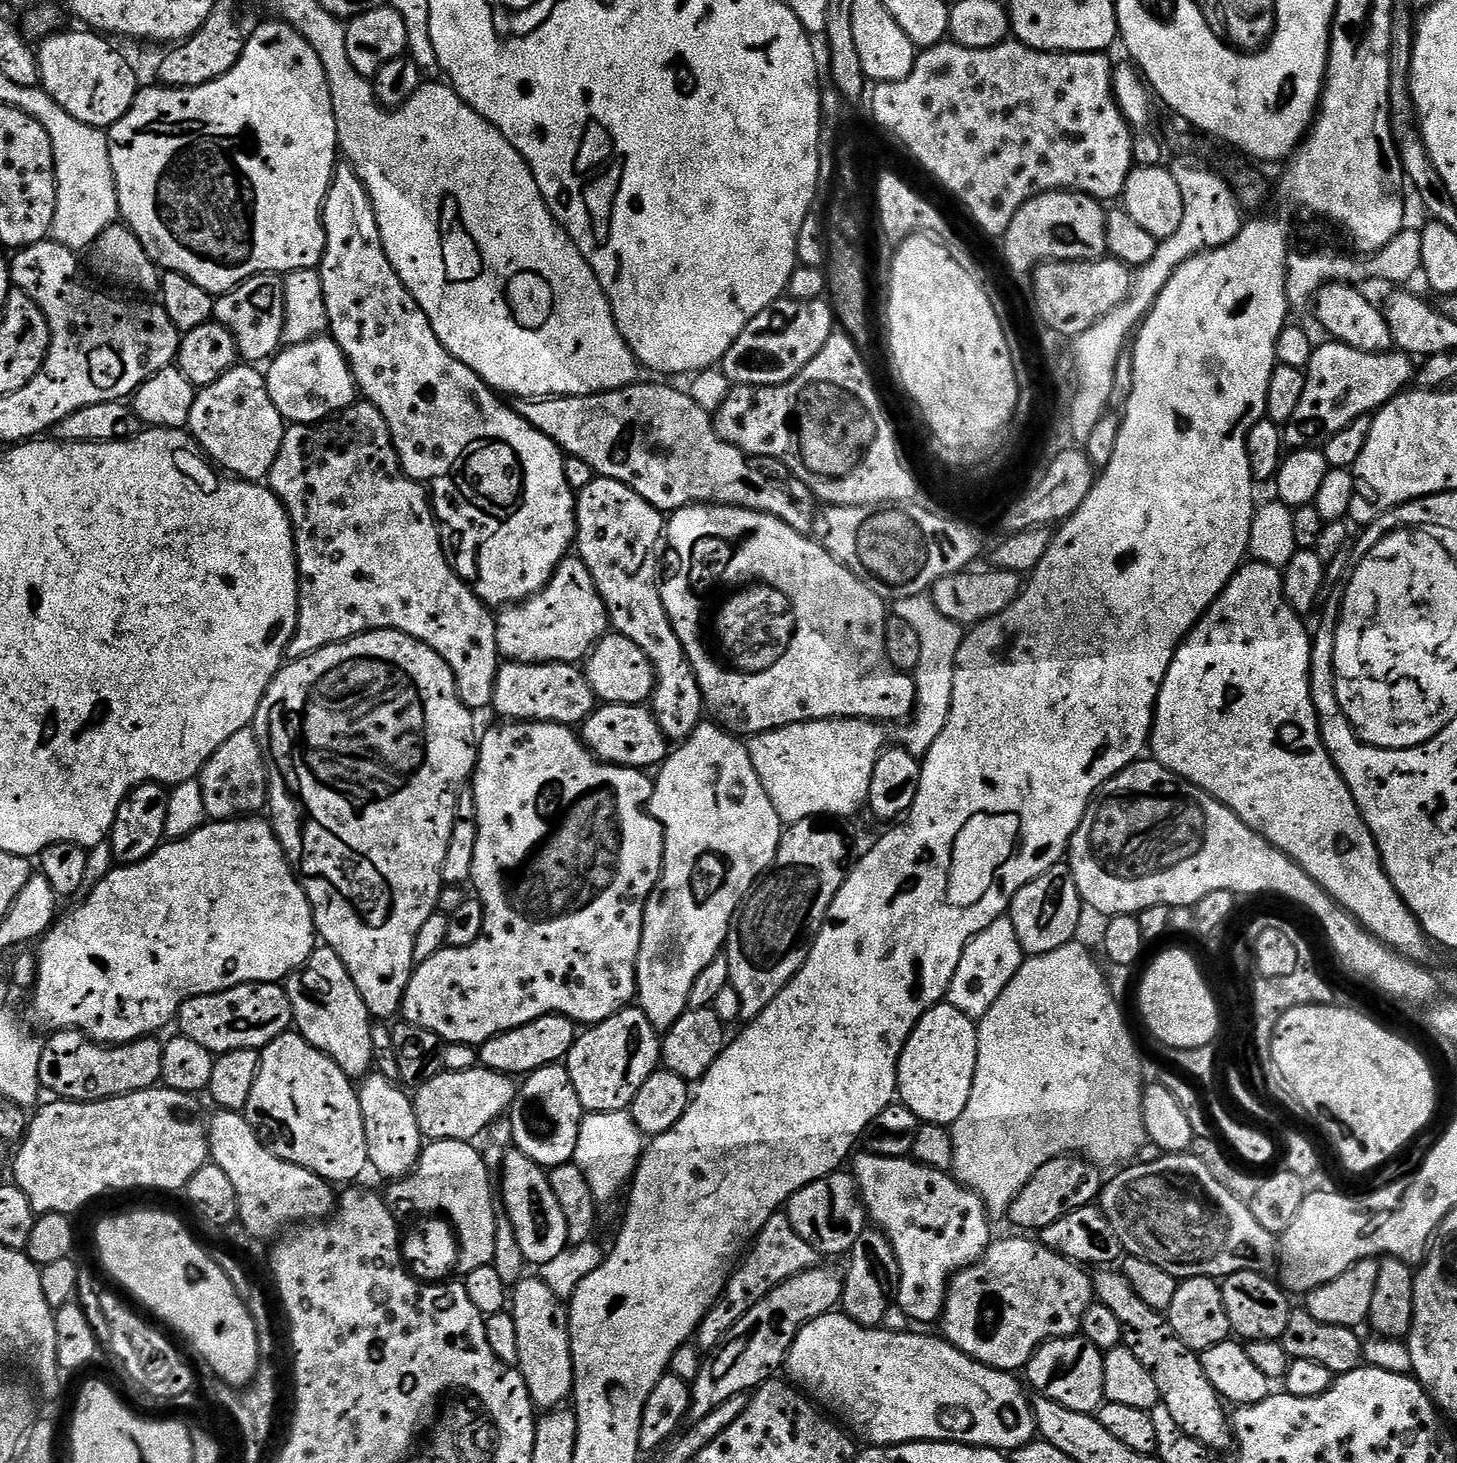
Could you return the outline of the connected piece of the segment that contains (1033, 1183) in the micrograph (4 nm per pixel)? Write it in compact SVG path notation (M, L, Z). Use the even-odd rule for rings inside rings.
M1065 1154L1054 1157L1032 1175L1026 1186L1022 1186L1022 1190L1008 1207L1006 1220L1016 1227L1013 1229L1023 1230L1028 1234L1039 1234L1046 1226L1058 1222L1058 1218L1079 1208L1089 1207L1099 1197L1102 1187L1101 1169L1093 1166L1087 1159L1076 1156Z

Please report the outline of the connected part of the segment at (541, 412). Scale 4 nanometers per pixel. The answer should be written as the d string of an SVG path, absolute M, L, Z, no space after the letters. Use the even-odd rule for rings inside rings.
M633 382L627 388L615 388L612 392L596 392L592 396L549 396L539 400L521 400L515 401L514 407L522 418L526 418L526 422L530 422L530 426L534 426L534 430L542 430L542 434L546 434L546 438L550 438L558 445L565 457L573 456L582 462L586 462L586 466L592 468L596 476L605 476L606 478L614 478L618 482L622 482L626 486L630 486L630 490L634 490L648 504L652 505L657 513L671 514L685 508L688 504L731 504L737 508L745 508L751 512L767 512L769 516L778 518L782 522L786 522L792 528L799 529L800 516L811 517L812 504L814 505L814 497L812 491L803 484L801 480L793 478L791 475L784 474L781 480L771 480L764 472L759 472L745 453L741 452L732 444L726 443L716 435L713 417L702 407L695 404L687 391L679 392L676 388L671 388L671 383L660 382L664 384L640 384L641 382Z

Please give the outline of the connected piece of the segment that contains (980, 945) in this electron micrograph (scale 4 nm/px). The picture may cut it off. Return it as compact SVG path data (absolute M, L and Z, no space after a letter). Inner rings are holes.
M1007 915L999 916L964 947L958 970L954 970L954 978L948 987L947 1003L962 1010L962 1014L966 1014L971 1020L983 1020L990 1006L998 1002L998 994L1006 990L1010 978L1018 974L1025 959L1026 954L1018 942L1018 936L1014 934L1011 919Z

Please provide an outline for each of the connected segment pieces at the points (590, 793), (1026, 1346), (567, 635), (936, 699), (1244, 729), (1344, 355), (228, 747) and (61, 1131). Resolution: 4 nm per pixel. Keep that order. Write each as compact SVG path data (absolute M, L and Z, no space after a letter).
M504 720L496 722L493 728L483 729L482 735L478 740L478 751L476 754L476 770L472 773L470 787L474 794L474 806L476 807L476 825L478 826L478 842L474 845L474 866L472 867L471 887L476 887L475 895L481 904L484 905L484 935L479 936L476 941L465 948L453 948L445 946L441 948L438 954L434 954L426 962L416 964L410 982L406 986L406 994L404 995L404 1003L402 1005L402 1016L409 1024L421 1024L426 1030L430 1030L434 1034L440 1036L441 1041L450 1044L471 1044L479 1046L488 1041L491 1036L496 1036L500 1032L506 1030L514 1030L523 1024L534 1022L543 1016L565 1016L571 1020L575 1020L577 1025L591 1026L601 1024L606 1018L610 1018L614 1014L618 1014L623 1008L629 1007L637 999L636 995L636 959L640 953L640 943L642 942L642 930L644 929L644 907L650 898L650 894L656 888L656 884L660 881L660 872L664 868L664 831L662 826L652 817L648 807L652 802L652 786L653 777L647 771L639 768L623 768L617 764L606 764L603 760L596 759L589 752L583 739L579 735L576 736L571 727L566 724L551 724L550 722L538 722L537 720Z
M1012 1234L1016 1236L1008 1236L1005 1240L1000 1238L993 1239L987 1250L984 1251L983 1258L976 1264L972 1264L969 1268L963 1268L961 1272L956 1273L952 1277L948 1286L948 1297L944 1303L944 1314L942 1317L942 1325L944 1324L943 1339L952 1344L958 1350L965 1352L970 1358L974 1358L978 1363L985 1364L988 1368L997 1368L999 1372L1015 1373L1016 1368L1023 1369L1028 1361L1032 1359L1032 1355L1036 1353L1037 1348L1041 1344L1045 1344L1047 1340L1057 1340L1063 1336L1074 1336L1080 1332L1080 1323L1086 1314L1086 1310L1094 1302L1094 1280L1091 1275L1087 1276L1085 1269L1081 1265L1068 1260L1064 1256L1059 1256L1054 1250L1050 1250L1039 1239L1025 1238L1020 1234Z
M569 554L556 567L552 580L541 592L523 602L505 607L496 616L496 641L501 657L518 664L558 664L573 659L575 652L592 651L601 635L604 603L596 590L590 570L579 555Z
M923 594L914 598L902 598L891 605L892 616L902 618L918 633L922 642L922 655L914 673L916 681L916 706L907 722L901 723L896 732L899 747L909 754L923 758L934 746L934 738L942 734L946 727L946 718L950 718L950 702L954 698L954 670L958 650L966 635L965 629L958 622L946 618L938 606L934 606L931 595Z
M1255 562L1245 563L1232 575L1231 582L1224 587L1220 596L1212 603L1211 608L1200 618L1200 623L1188 633L1183 644L1176 649L1174 658L1166 670L1166 678L1160 687L1156 699L1156 715L1152 717L1152 734L1150 737L1150 752L1156 763L1169 768L1181 780L1188 780L1196 788L1200 788L1214 797L1219 804L1225 804L1247 828L1253 828L1265 840L1269 840L1278 851L1285 852L1326 894L1332 897L1345 912L1355 916L1356 921L1385 944L1392 946L1395 940L1409 940L1416 944L1422 940L1422 929L1415 916L1406 905L1404 899L1394 890L1390 878L1384 872L1384 864L1380 861L1380 851L1376 849L1376 840L1372 831L1366 826L1360 808L1354 802L1346 782L1340 776L1336 763L1324 745L1320 736L1320 720L1316 717L1316 707L1312 701L1312 642L1310 632L1304 629L1305 621L1296 615L1284 597L1281 569L1271 568Z
M1327 342L1315 349L1304 373L1306 378L1306 390L1302 390L1302 399L1298 402L1298 410L1294 410L1294 418L1290 418L1288 424L1283 425L1284 442L1289 449L1320 448L1338 430L1342 430L1350 421L1360 416L1367 416L1390 403L1395 396L1400 395L1414 380L1414 360L1411 356L1405 356L1399 350L1386 352L1363 352L1354 350L1348 344L1339 342Z
M246 727L226 738L226 742L222 742L222 746L218 746L216 753L204 763L204 771L198 779L204 814L209 821L234 820L263 813L268 803L268 763L264 761L264 751L255 731Z
M163 1086L105 1100L49 1099L49 1104L41 1103L31 1113L28 1132L15 1149L11 1179L30 1198L30 1206L37 1214L73 1214L108 1191L120 1192L123 1188L157 1188L160 1192L187 1189L190 1178L210 1160L208 1124L196 1100L199 1099L191 1092Z

